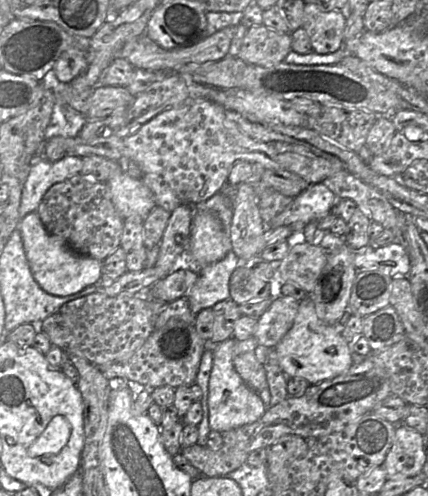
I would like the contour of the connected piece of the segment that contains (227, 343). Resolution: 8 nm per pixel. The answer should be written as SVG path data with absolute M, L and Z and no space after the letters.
M233 337L216 343L212 352L213 365L209 379L208 410L209 426L212 430L224 432L257 421L266 411L258 393L247 387L233 366Z

